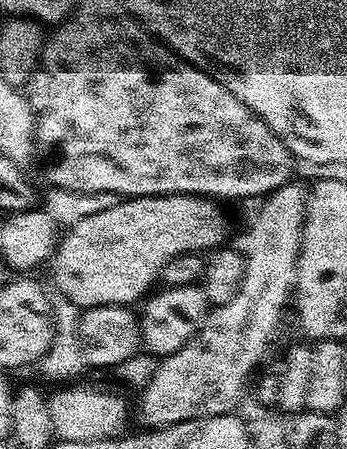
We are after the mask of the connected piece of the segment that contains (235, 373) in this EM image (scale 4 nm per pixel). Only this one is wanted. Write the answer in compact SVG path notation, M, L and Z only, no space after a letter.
M292 179L286 185L277 187L262 198L259 210L247 229L247 249L245 248L245 275L241 287L229 303L214 306L208 312L202 329L186 341L175 353L169 353L155 366L153 379L138 394L139 417L144 426L161 429L165 425L176 425L198 417L219 417L231 413L238 406L239 398L244 396L243 384L255 369L255 364L264 360L271 336L289 305L295 283L295 268L299 258L299 244L303 234L303 216L307 210L308 186L298 185Z

